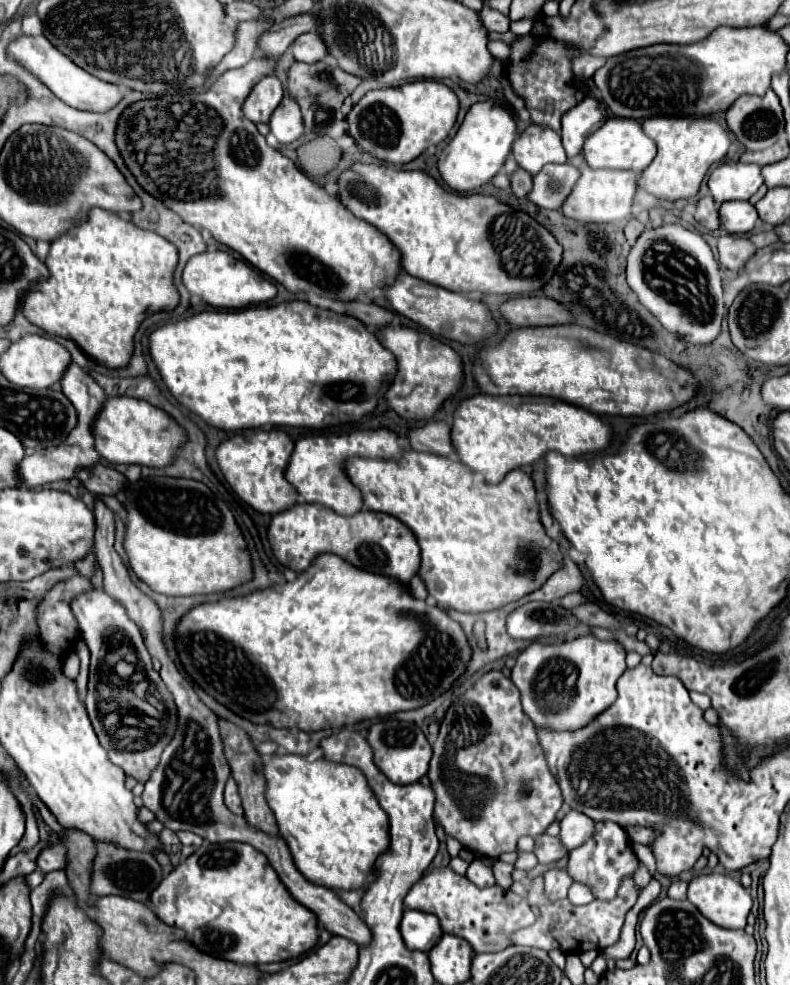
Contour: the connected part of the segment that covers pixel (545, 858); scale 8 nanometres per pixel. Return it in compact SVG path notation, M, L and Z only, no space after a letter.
M542 834L536 838L534 854L538 856L540 864L552 864L552 862L558 862L562 856L566 856L568 850L562 846L562 840L558 836Z

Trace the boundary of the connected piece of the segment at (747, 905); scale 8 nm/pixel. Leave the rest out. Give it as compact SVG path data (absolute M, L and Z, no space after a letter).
M710 872L710 874L692 878L692 882L688 886L688 900L716 926L734 928L734 930L746 926L746 918L752 908L752 898L750 898L748 890L740 882L730 878L728 874L718 874L718 872Z

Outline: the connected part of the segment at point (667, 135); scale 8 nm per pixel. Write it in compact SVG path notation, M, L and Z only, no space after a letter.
M654 116L642 122L644 134L648 134L656 146L658 154L654 162L642 172L638 186L660 200L680 200L696 196L706 170L720 162L730 146L728 132L712 118L668 118Z

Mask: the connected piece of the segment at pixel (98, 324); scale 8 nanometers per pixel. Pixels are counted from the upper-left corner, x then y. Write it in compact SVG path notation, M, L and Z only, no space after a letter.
M92 208L88 222L74 226L74 230L68 230L62 238L56 238L50 244L50 254L46 258L50 278L24 296L20 310L44 332L74 340L98 364L118 370L128 366L132 358L134 334L138 332L142 320L150 314L168 312L178 306L180 294L174 286L176 264L178 250L172 246L172 242L156 232L134 226L134 222L124 220L114 212Z

